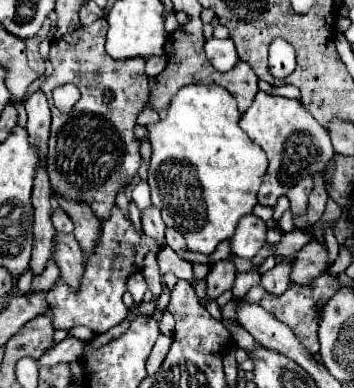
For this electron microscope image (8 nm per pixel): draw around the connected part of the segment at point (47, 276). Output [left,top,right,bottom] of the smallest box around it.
[31,259,59,293]

